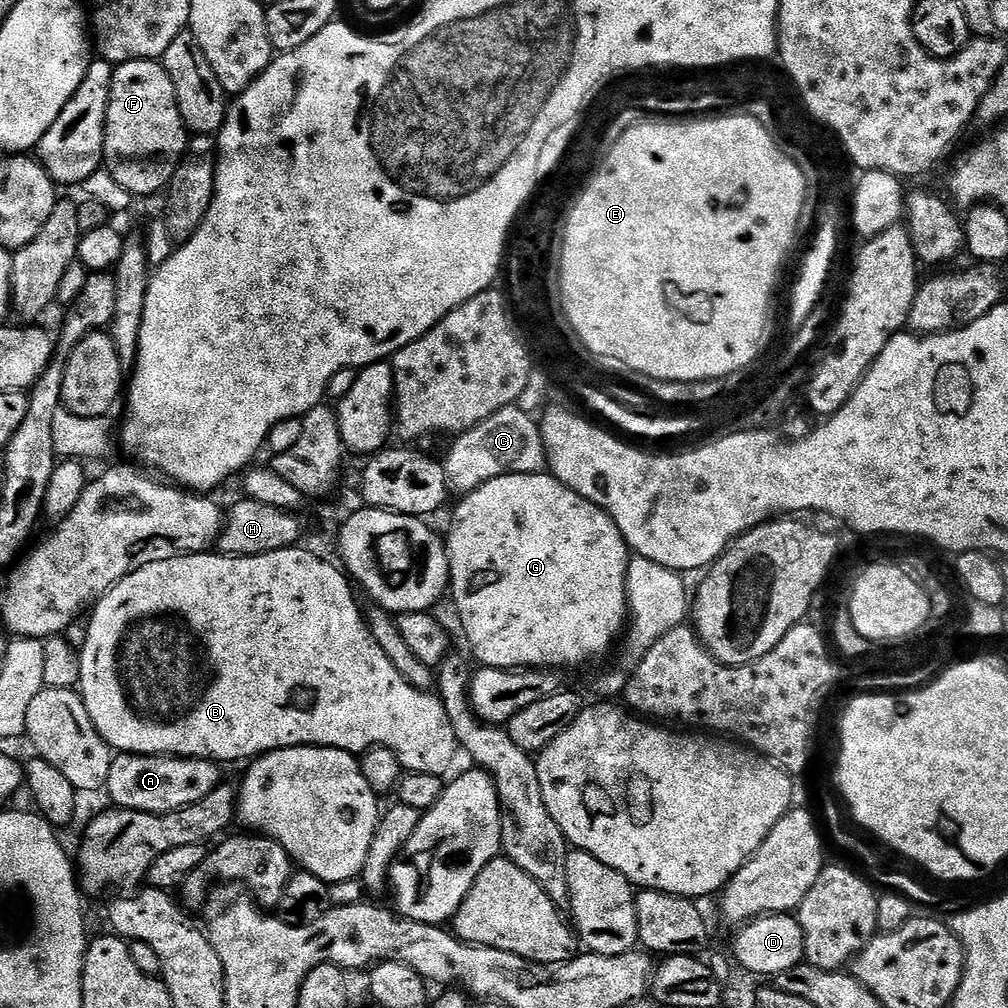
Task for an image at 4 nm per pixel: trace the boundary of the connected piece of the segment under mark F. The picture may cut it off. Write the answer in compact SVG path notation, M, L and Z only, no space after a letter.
M160 60L115 65L108 112L104 115L103 167L133 198L163 193L188 150L190 133L178 110L174 82Z

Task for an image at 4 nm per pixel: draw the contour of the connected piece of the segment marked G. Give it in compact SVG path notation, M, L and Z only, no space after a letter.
M512 473L505 479L492 480L484 484L483 487L475 489L467 493L463 497L464 500L456 508L456 513L452 516L452 529L446 532L446 543L448 546L448 557L450 558L450 600L456 603L456 612L460 615L460 624L464 627L464 636L468 639L468 644L472 648L476 648L476 652L480 656L484 656L482 660L485 668L511 668L513 670L560 670L563 664L582 664L586 660L592 660L595 656L600 656L608 647L611 646L612 640L617 640L622 634L622 625L629 619L628 611L628 595L626 594L626 570L628 569L628 561L630 559L630 549L627 544L622 542L620 531L616 529L612 521L607 519L603 512L599 511L594 504L589 504L586 498L573 494L569 488L564 487L564 483L555 478L547 478L542 480L541 473Z

